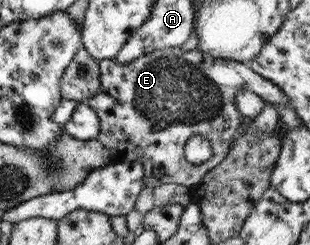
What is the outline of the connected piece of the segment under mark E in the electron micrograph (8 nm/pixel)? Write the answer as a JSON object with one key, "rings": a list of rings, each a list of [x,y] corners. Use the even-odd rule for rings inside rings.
{"rings":[[[181,47],[162,48],[141,55],[129,64],[120,65],[113,59],[107,59],[99,61],[98,65],[101,88],[95,96],[85,100],[98,114],[100,120],[101,129],[96,139],[111,151],[111,163],[126,163],[134,160],[142,163],[145,168],[145,189],[173,183],[191,188],[205,176],[206,172],[209,172],[209,169],[227,156],[233,139],[246,120],[234,103],[239,89],[256,92],[265,101],[290,106],[287,95],[274,82],[257,74],[249,64],[218,59],[199,49],[183,51]],[[195,135],[201,135],[212,146],[212,156],[203,166],[190,163],[184,155],[187,139]]]}

